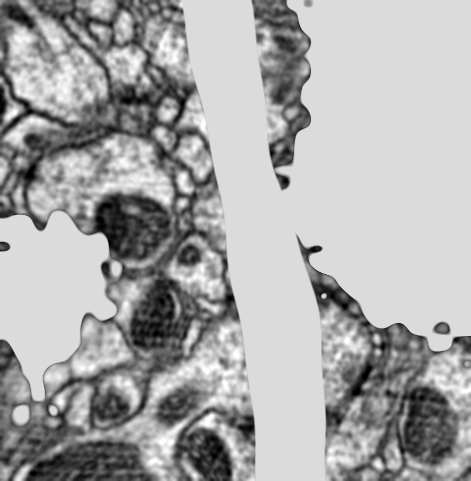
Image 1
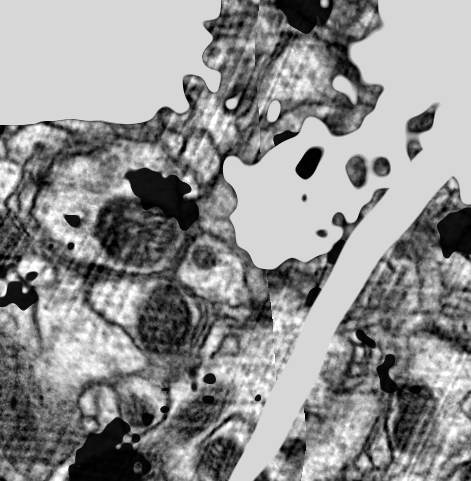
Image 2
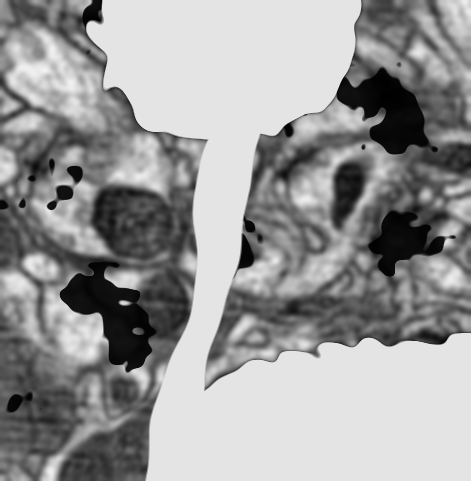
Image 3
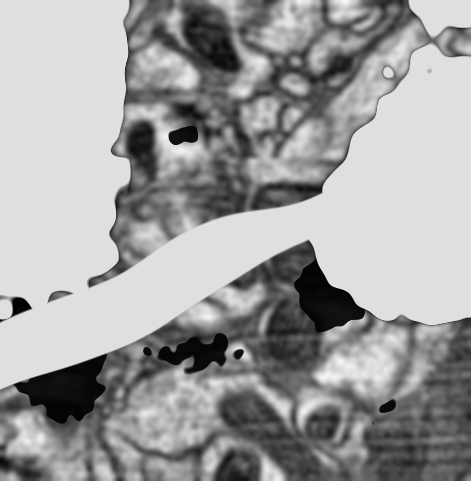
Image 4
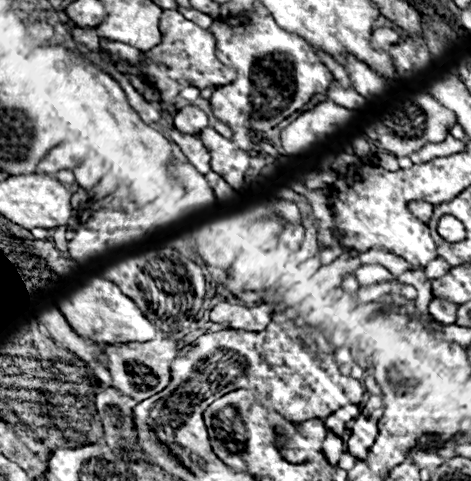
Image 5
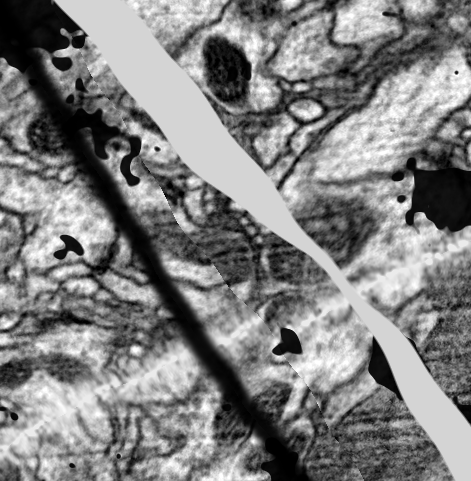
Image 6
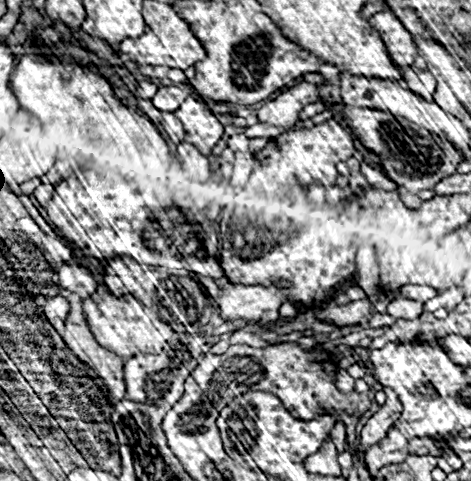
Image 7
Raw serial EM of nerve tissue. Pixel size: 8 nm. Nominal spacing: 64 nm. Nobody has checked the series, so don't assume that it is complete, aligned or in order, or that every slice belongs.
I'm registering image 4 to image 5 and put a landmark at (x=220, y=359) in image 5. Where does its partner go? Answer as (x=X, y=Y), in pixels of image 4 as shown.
(x=244, y=398)

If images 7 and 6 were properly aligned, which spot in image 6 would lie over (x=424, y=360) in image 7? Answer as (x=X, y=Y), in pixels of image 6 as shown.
(x=62, y=339)

